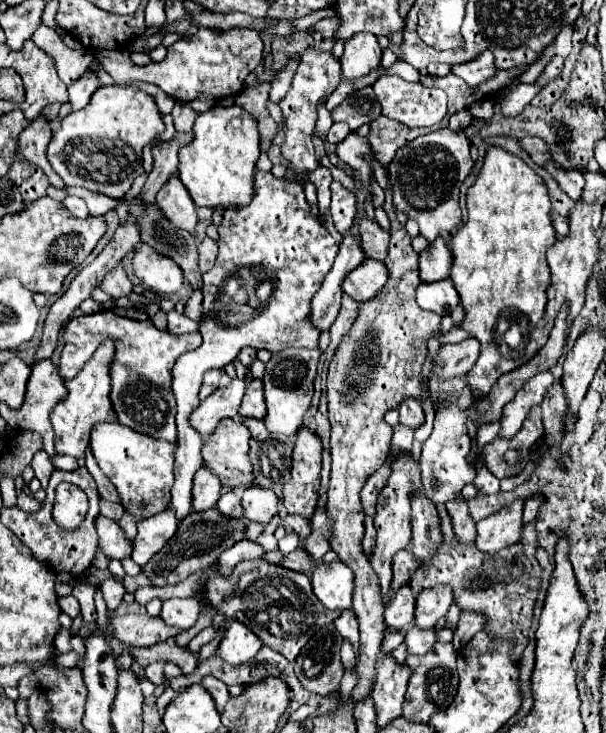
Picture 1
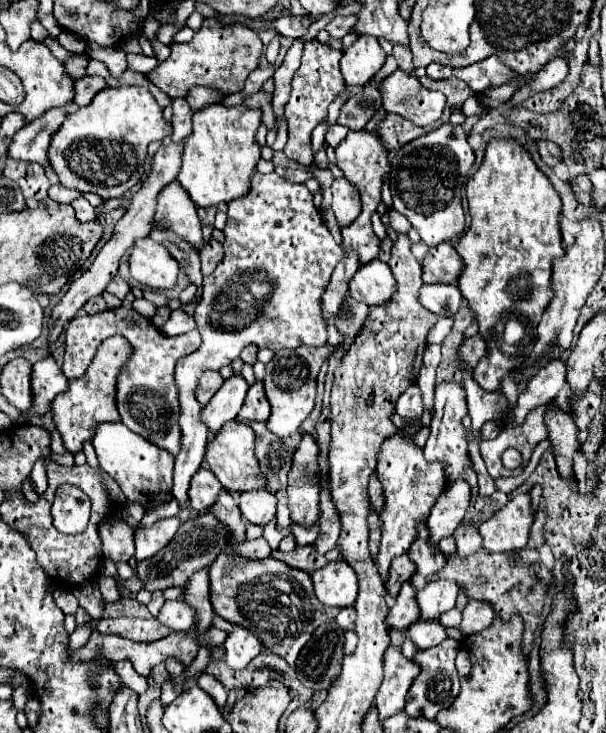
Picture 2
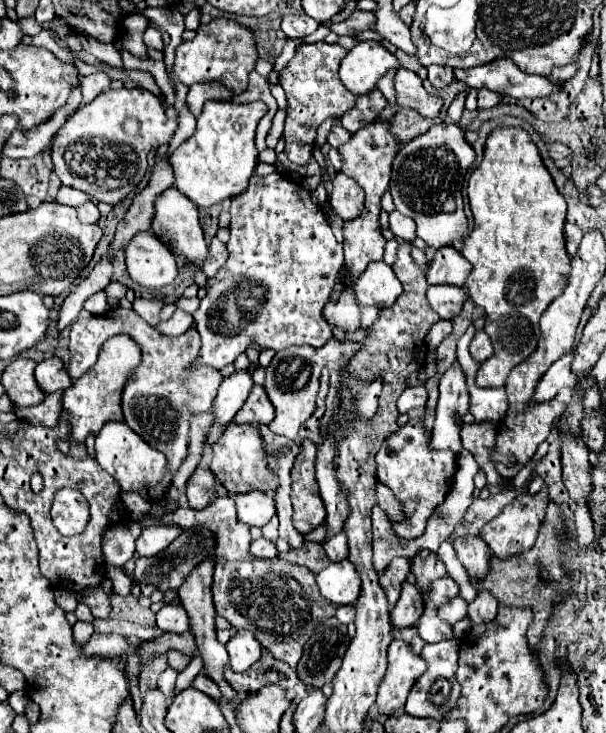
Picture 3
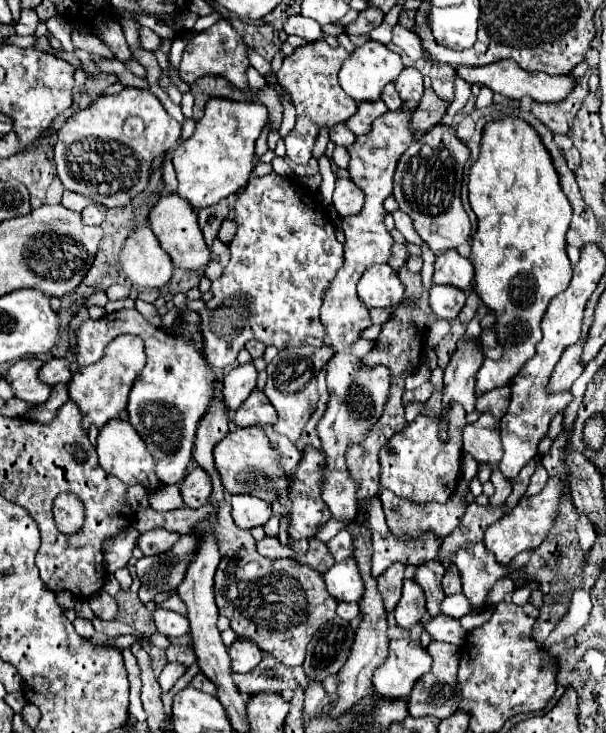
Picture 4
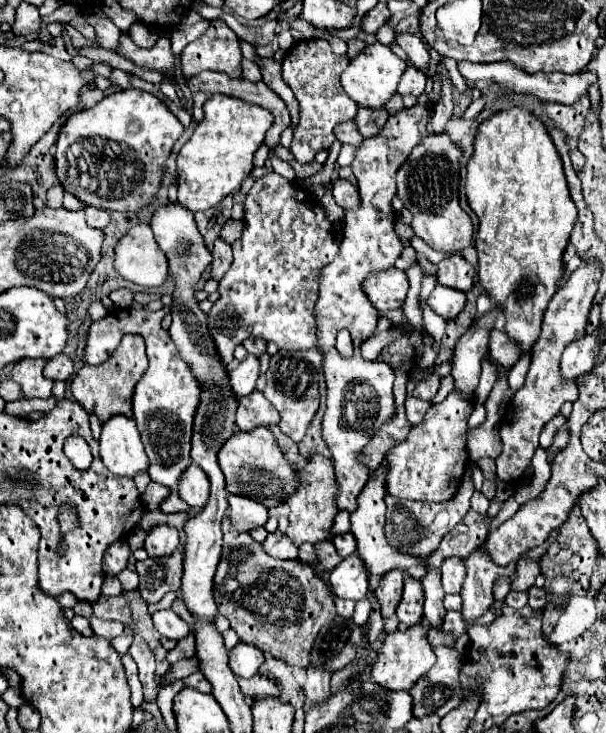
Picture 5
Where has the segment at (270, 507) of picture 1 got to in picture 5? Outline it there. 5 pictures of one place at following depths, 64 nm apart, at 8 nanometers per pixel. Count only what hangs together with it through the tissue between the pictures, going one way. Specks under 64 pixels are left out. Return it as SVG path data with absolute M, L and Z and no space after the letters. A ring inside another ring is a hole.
M228 496L228 516L238 532L250 532L256 526L264 526L268 520L268 508L246 496Z

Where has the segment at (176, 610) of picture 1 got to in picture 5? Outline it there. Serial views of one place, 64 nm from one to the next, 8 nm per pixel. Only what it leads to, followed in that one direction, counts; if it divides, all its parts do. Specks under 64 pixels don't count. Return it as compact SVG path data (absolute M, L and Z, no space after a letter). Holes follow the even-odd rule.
M158 610L152 614L152 620L154 620L156 630L162 636L172 638L172 640L182 640L190 632L190 626L172 610Z

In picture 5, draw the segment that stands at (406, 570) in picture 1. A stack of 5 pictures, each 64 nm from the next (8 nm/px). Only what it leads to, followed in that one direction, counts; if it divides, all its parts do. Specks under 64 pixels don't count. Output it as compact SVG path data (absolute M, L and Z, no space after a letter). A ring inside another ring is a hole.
M390 570L380 578L374 594L380 602L380 610L384 618L390 618L396 612L396 606L402 598L402 582L404 582L402 570Z

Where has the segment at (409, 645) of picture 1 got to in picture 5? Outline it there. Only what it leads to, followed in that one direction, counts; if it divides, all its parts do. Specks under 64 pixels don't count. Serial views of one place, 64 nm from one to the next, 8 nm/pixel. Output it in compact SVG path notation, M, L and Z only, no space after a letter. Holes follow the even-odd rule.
M446 612L446 616L442 618L440 622L440 628L438 628L442 634L452 634L454 638L460 638L464 632L466 632L466 624L462 620L462 614L460 612Z

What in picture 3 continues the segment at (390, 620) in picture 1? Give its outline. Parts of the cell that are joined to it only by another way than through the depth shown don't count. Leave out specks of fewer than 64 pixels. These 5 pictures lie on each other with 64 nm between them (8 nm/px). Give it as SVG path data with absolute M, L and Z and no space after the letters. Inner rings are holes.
M404 582L402 584L402 592L400 592L400 600L396 602L396 606L390 612L390 622L396 628L406 628L406 626L414 626L418 622L418 618L424 612L424 600L422 600L422 592L410 584Z

